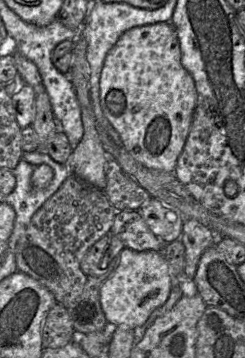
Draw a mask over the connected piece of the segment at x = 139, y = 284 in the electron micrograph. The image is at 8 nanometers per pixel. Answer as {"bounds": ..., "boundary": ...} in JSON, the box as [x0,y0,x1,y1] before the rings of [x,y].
{"bounds":[100,247,172,328],"boundary":[[[124,247],[119,262],[100,287],[100,304],[107,322],[136,328],[169,297],[172,279],[169,264],[161,251],[135,251]]]}

